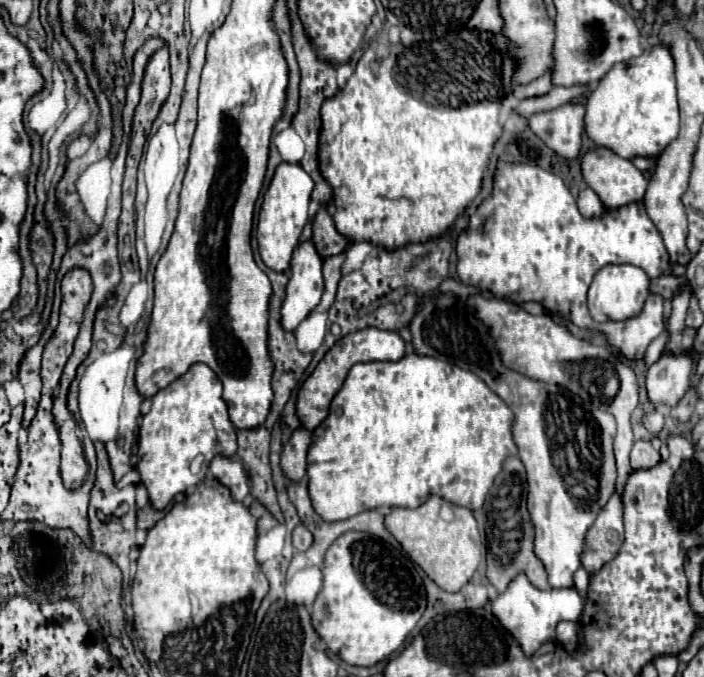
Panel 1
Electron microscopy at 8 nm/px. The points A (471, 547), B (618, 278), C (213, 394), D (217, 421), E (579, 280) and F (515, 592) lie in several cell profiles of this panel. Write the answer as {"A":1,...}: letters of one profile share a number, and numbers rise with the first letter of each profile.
{"A":1,"B":2,"C":3,"D":3,"E":4,"F":5}

